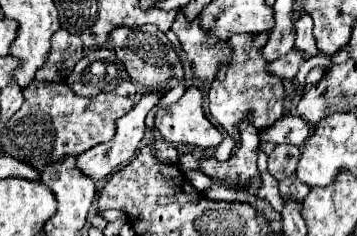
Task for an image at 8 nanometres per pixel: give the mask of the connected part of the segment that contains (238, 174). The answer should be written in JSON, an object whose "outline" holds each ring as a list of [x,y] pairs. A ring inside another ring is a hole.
{"outline":[[[242,122],[240,130],[240,148],[234,158],[219,162],[215,157],[208,157],[200,162],[200,171],[222,184],[224,188],[248,190],[250,194],[258,194],[262,186],[260,172],[256,168],[256,150],[258,150],[258,130],[250,126],[250,122]]]}

